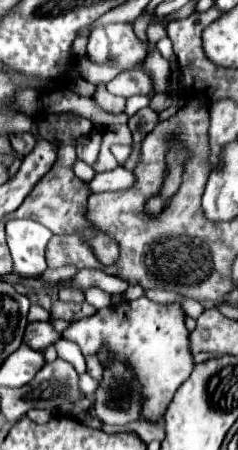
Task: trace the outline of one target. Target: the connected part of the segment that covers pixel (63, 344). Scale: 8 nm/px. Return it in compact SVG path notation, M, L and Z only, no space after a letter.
M60 339L56 343L56 351L58 351L58 357L66 359L68 363L72 363L78 373L86 373L86 361L84 361L84 355L80 353L80 349L78 349L76 343Z

